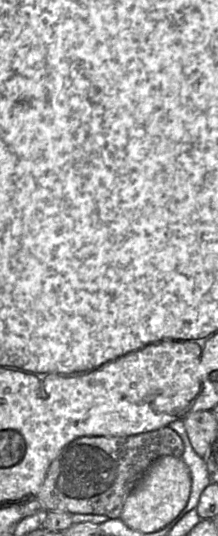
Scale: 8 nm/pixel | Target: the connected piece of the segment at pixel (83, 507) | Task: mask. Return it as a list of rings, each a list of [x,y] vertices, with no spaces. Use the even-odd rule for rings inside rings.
[[[166,426],[131,436],[83,436],[71,441],[50,464],[37,494],[46,512],[62,511],[71,514],[105,515],[120,518],[124,503],[148,467],[162,456],[181,458],[184,445],[180,436]]]

